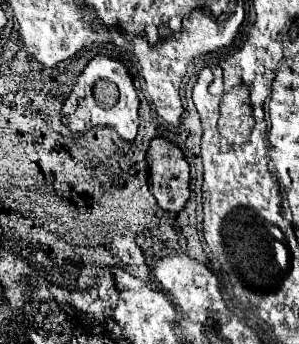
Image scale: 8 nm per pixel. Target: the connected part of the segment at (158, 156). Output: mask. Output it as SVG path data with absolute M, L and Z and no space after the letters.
M156 137L146 155L150 167L150 189L158 207L166 211L184 209L190 197L190 167L182 151L168 139Z

